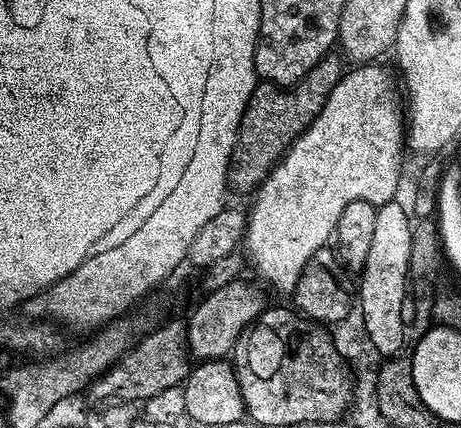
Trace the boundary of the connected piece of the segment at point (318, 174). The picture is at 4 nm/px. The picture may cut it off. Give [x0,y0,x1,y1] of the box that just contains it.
[245,63,406,294]

